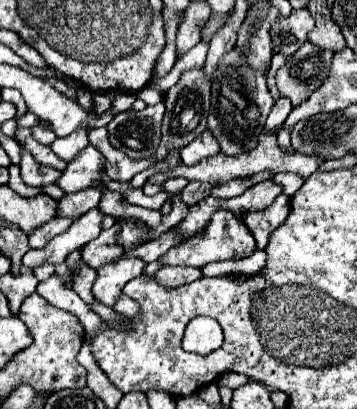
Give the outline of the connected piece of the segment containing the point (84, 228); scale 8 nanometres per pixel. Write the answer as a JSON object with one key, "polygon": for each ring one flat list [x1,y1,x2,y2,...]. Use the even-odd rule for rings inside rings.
{"polygon":[[99,208,89,210,87,214,83,214,81,218,75,220,63,234,55,236,45,248,39,248,39,250,31,248,23,256,23,264,33,268,43,262,53,262,53,264,63,262,69,252,83,248,87,242,91,242,93,238,99,236,103,218,105,218,105,214]]}

